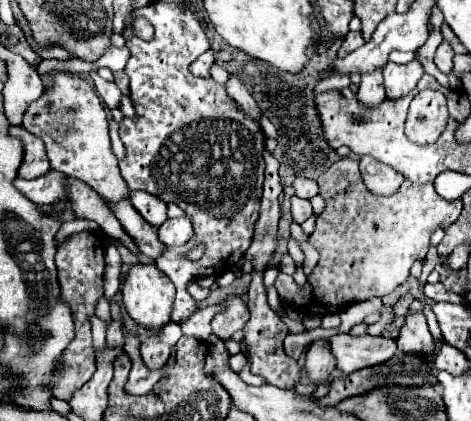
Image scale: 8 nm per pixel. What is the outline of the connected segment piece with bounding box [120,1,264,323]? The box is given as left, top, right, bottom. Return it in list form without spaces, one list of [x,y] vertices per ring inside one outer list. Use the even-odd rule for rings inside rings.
[[[154,1],[148,7],[140,7],[132,13],[130,23],[136,19],[148,19],[148,23],[154,27],[154,37],[150,41],[144,41],[134,35],[132,25],[124,29],[126,47],[130,51],[130,61],[126,63],[126,75],[130,77],[130,91],[132,101],[136,107],[136,119],[124,119],[120,125],[120,139],[126,147],[126,157],[120,161],[120,171],[124,175],[124,181],[130,189],[142,189],[148,191],[162,201],[172,201],[178,207],[184,209],[184,213],[190,217],[194,235],[192,245],[182,247],[166,247],[160,257],[154,259],[154,265],[162,269],[170,281],[174,284],[176,295],[172,311],[172,319],[176,323],[184,321],[188,313],[199,309],[193,297],[186,291],[186,283],[194,279],[202,279],[214,273],[218,277],[220,273],[234,267],[246,253],[246,249],[252,243],[252,233],[256,219],[260,215],[260,195],[262,195],[262,183],[264,183],[264,161],[262,161],[262,131],[254,123],[252,117],[248,117],[240,105],[228,97],[226,89],[220,87],[214,79],[200,79],[194,77],[188,71],[188,65],[210,49],[208,39],[198,23],[198,19],[192,15],[192,11],[178,1]],[[204,241],[206,253],[198,261],[186,261],[182,257],[184,251],[192,249],[194,243]]]

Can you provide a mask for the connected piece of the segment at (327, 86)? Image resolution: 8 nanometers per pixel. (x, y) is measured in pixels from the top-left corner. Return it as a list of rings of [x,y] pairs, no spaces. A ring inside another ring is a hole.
[[[335,74],[332,77],[322,80],[320,82],[321,83],[318,83],[314,88],[315,96],[331,90],[348,87],[351,84],[351,79],[349,75]]]

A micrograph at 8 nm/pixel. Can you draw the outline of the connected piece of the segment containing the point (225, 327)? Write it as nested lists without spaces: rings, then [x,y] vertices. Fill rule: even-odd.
[[[238,295],[228,297],[224,301],[224,305],[226,305],[226,311],[216,313],[214,319],[210,321],[210,325],[212,325],[212,333],[226,341],[232,337],[234,331],[242,329],[242,325],[246,323],[246,317],[250,317],[250,313],[248,313],[246,303]]]

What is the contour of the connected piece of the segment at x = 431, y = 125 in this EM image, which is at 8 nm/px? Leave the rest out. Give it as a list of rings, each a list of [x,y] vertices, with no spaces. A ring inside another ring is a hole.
[[[420,91],[408,111],[406,119],[406,137],[418,145],[432,145],[438,141],[448,123],[446,97],[440,91]],[[424,117],[424,121],[418,121]]]

